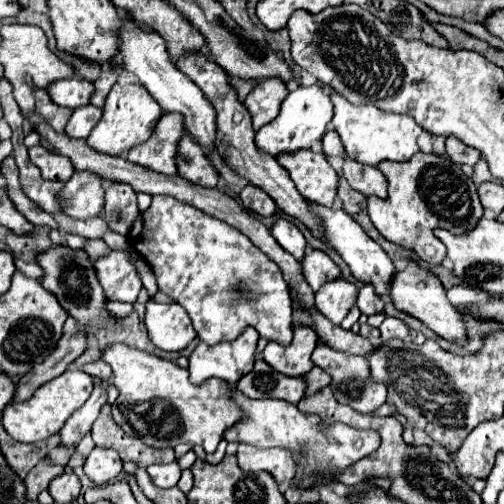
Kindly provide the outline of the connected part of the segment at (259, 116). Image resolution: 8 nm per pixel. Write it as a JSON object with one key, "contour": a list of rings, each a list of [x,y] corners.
{"contour":[[[272,77],[272,79],[260,81],[256,89],[246,97],[244,105],[252,115],[252,125],[256,131],[278,117],[278,111],[286,93],[288,93],[288,87],[284,85],[284,81],[276,81],[276,77]]]}

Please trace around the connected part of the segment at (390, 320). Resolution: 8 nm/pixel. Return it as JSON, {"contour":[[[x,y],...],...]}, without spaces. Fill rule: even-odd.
{"contour":[[[386,317],[384,323],[380,325],[380,333],[382,333],[382,341],[394,339],[394,337],[396,339],[406,339],[408,333],[410,333],[410,329],[408,329],[408,325],[402,319],[398,319],[398,317]]]}

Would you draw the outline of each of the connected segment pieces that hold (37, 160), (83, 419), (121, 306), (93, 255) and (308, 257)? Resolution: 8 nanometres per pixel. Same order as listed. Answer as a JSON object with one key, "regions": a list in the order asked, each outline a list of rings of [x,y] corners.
{"regions":[[[[32,147],[28,153],[30,153],[30,161],[42,171],[44,179],[68,181],[74,173],[72,161],[68,161],[68,157],[48,153],[48,149],[44,149],[44,147]]],[[[102,381],[100,385],[94,387],[90,399],[80,407],[80,411],[76,411],[64,425],[64,429],[60,431],[60,439],[62,439],[62,445],[64,447],[76,447],[82,437],[86,433],[90,433],[92,429],[92,423],[96,421],[102,405],[106,403],[106,385],[110,381]]],[[[108,303],[108,311],[112,311],[112,315],[116,315],[116,317],[128,317],[132,311],[134,311],[134,307],[132,305],[128,305],[128,303]]],[[[90,239],[84,246],[84,250],[88,253],[90,259],[97,259],[100,256],[108,254],[110,251],[102,239]]],[[[320,249],[308,251],[304,255],[302,267],[304,267],[306,281],[314,291],[318,291],[324,281],[332,281],[332,279],[336,279],[340,275],[340,267]]]]}

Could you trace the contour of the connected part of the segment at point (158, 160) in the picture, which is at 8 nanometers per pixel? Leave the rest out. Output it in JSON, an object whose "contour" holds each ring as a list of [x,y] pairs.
{"contour":[[[166,113],[160,117],[152,137],[128,151],[128,161],[144,165],[164,175],[176,175],[176,149],[180,137],[186,135],[184,117],[180,113]]]}

